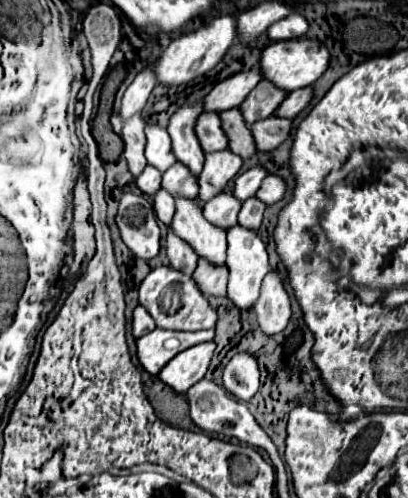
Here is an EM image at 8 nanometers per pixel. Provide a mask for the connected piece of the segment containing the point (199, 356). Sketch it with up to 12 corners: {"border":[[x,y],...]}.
{"border":[[215,343],[177,353],[159,373],[185,393],[209,369]]}

